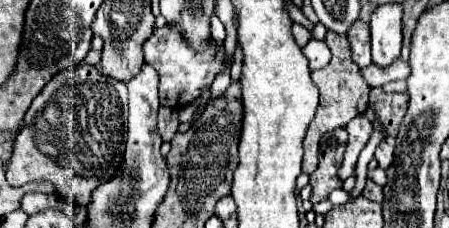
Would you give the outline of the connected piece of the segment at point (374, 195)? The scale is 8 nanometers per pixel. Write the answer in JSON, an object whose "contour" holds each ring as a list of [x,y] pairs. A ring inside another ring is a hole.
{"contour":[[[367,179],[367,185],[365,185],[365,189],[363,189],[363,195],[365,195],[367,199],[383,205],[383,189],[381,189],[377,183],[373,183],[371,179]]]}

